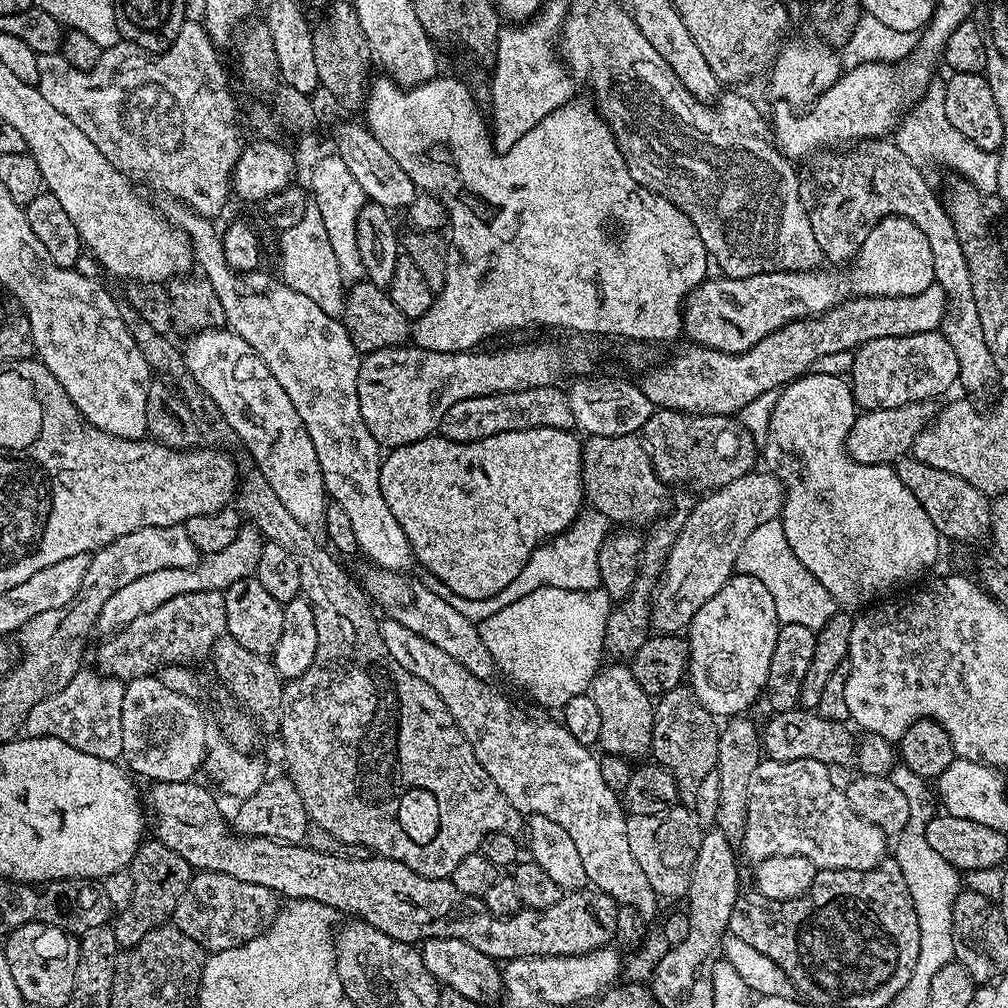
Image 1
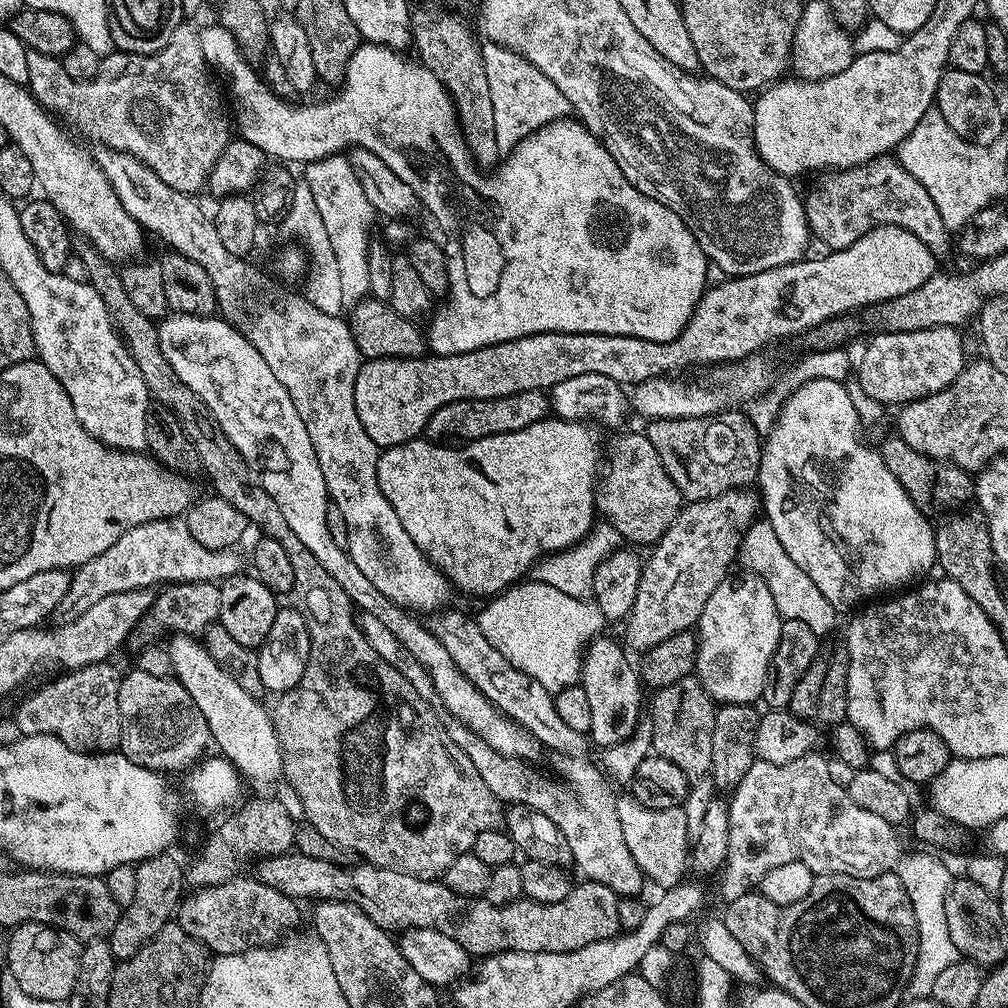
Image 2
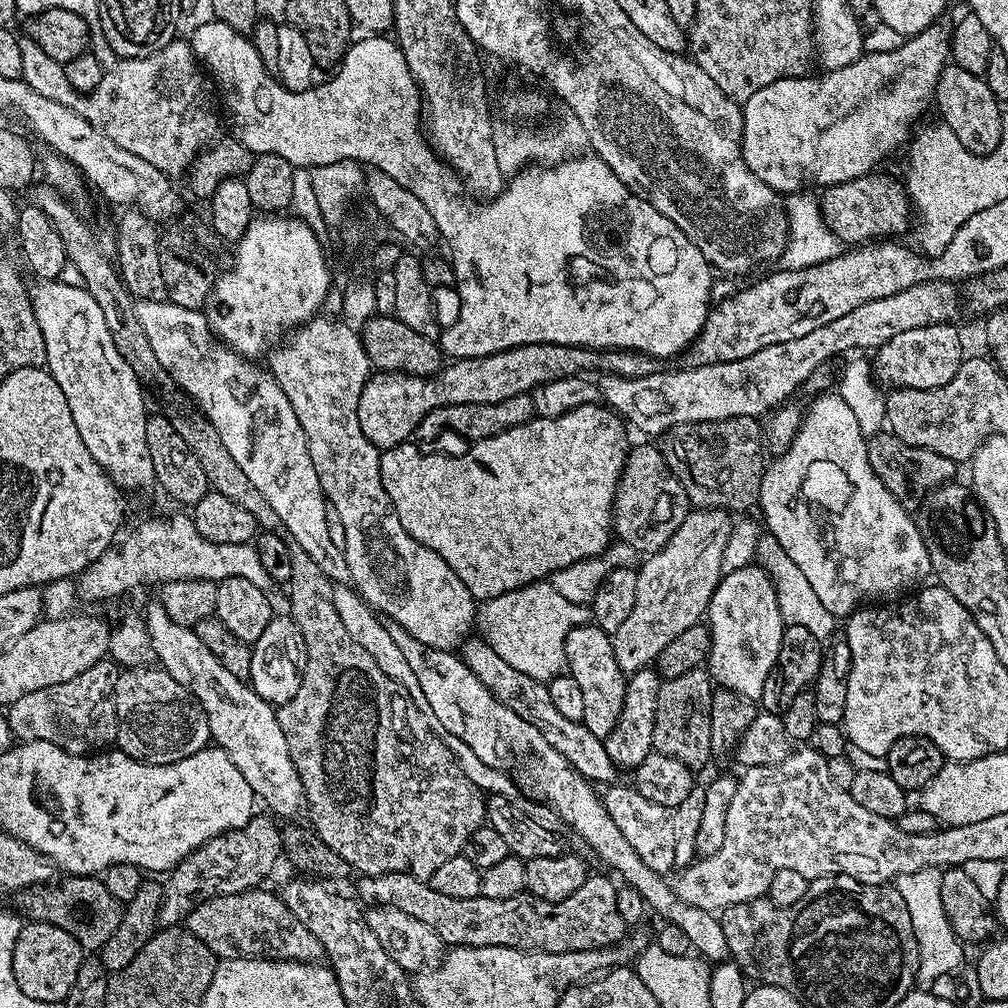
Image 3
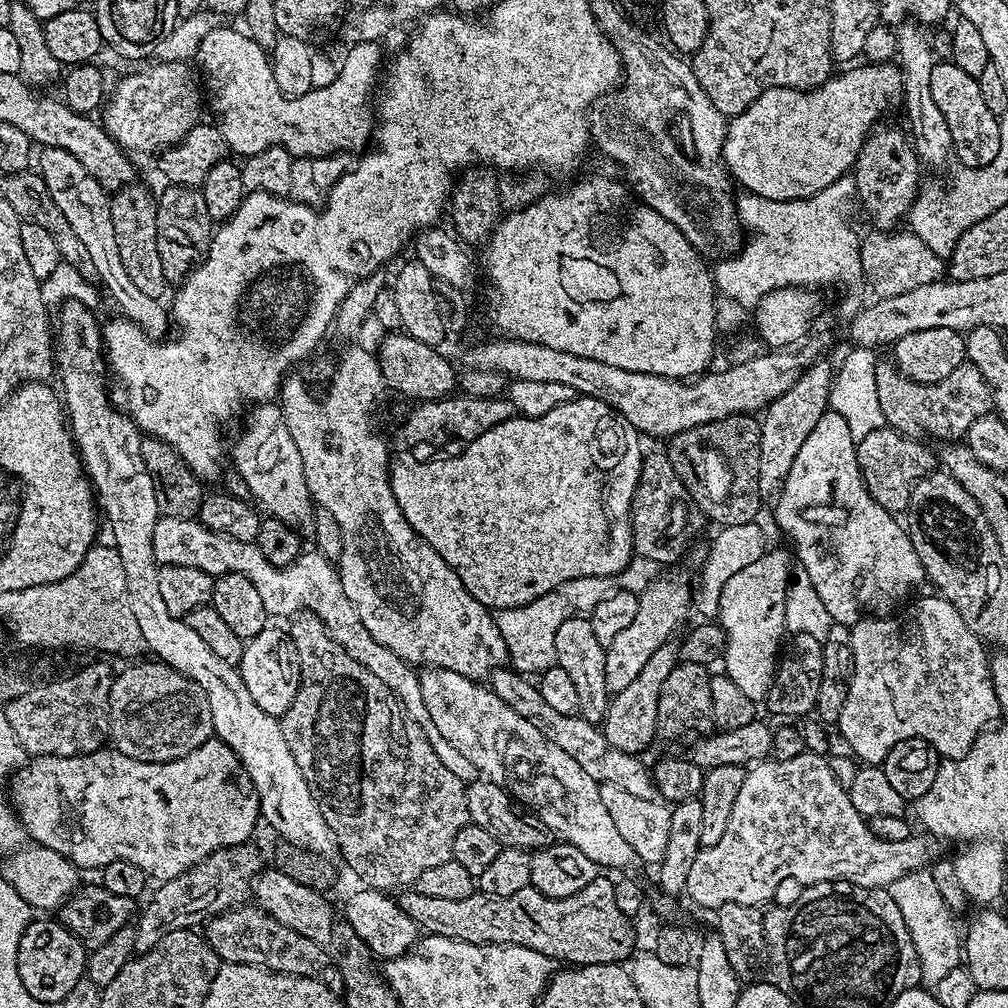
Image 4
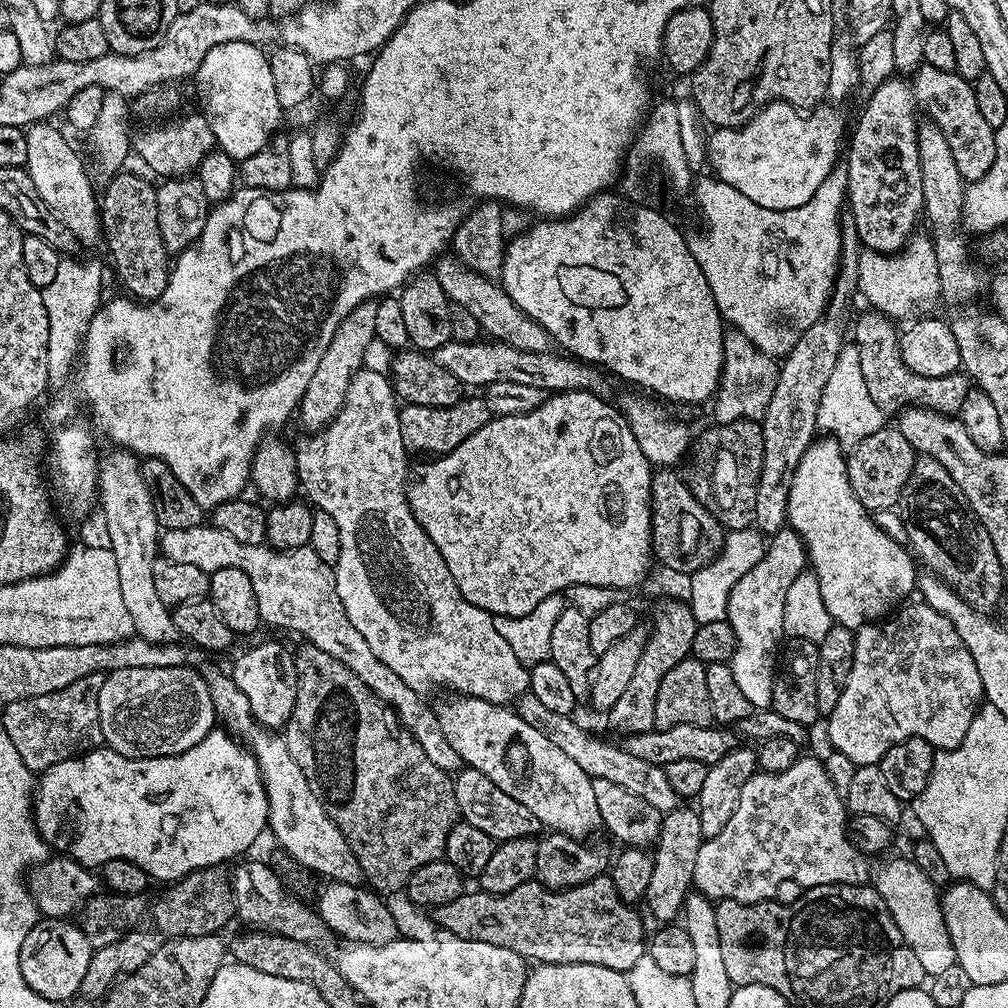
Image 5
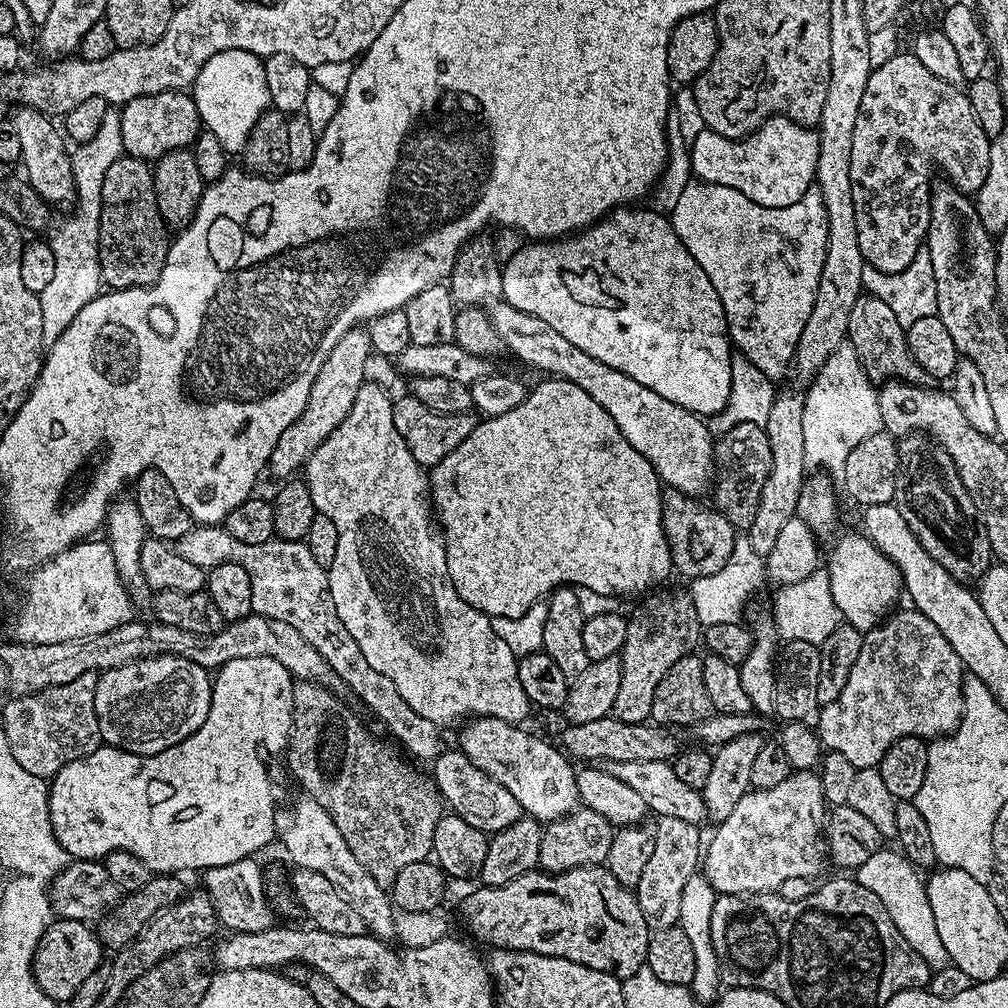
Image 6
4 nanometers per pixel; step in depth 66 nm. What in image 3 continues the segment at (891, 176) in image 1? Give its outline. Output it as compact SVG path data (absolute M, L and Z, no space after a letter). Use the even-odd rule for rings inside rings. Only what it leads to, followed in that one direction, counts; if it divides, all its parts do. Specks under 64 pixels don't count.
M876 175L859 176L850 182L825 187L824 196L819 197L824 221L845 245L860 246L877 238L896 238L899 232L907 230L908 223L913 223L914 207L905 185L899 179Z

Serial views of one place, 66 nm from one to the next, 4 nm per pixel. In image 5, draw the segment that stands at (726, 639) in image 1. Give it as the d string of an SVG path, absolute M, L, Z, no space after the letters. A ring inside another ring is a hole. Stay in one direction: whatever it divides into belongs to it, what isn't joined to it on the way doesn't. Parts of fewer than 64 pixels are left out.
M785 526L767 541L761 561L734 583L730 590L727 620L730 626L734 626L736 639L730 665L739 689L746 694L755 709L772 707L778 653L786 636L782 622L786 590L790 590L790 582L794 582L794 578L798 578L798 574L805 572L808 567L808 551L804 548L802 538L794 529Z

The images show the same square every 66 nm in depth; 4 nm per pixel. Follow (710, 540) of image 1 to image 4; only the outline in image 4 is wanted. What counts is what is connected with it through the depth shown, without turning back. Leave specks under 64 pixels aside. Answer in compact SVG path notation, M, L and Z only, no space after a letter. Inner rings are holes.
M664 580L647 584L643 585L639 593L638 615L631 620L630 626L626 626L626 630L616 635L614 642L610 642L604 649L606 686L609 693L626 690L626 686L630 686L634 678L638 678L638 673L642 671L642 666L646 666L646 661L654 654L654 650L658 650L658 646L662 646L667 640L673 639L676 633L672 632L679 633L685 627L684 619L687 618L688 611L693 611L694 592L691 587L688 589L684 584L667 584Z

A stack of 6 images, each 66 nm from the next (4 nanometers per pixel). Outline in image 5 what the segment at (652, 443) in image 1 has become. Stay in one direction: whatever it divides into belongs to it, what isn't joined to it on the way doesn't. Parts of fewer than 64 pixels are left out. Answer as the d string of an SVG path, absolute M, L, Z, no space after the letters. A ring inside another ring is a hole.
M746 419L709 427L700 437L697 435L691 445L686 471L688 489L725 529L751 528L756 518L756 484L760 480L764 457L762 427L757 421Z

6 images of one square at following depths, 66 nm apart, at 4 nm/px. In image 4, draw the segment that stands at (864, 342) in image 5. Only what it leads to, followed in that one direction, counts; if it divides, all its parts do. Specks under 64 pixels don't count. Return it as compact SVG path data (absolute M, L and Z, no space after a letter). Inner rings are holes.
M880 362L876 366L874 386L878 390L878 406L882 406L885 425L904 436L913 438L919 437L921 435L919 432L925 432L928 436L937 436L937 441L940 442L959 441L976 418L985 415L990 408L988 383L982 378L982 370L978 370L978 366L974 366L971 362L960 364L958 370L954 370L954 374L946 374L946 378L942 378L942 382L933 384L914 382L910 378L906 378L906 374L902 374L895 363Z

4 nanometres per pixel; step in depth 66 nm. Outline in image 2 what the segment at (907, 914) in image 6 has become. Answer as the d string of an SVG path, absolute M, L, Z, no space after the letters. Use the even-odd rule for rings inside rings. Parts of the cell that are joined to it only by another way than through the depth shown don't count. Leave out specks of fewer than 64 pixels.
M928 850L901 855L898 875L906 894L910 898L910 906L914 906L916 925L918 926L918 958L914 962L914 974L906 989L912 998L931 997L934 982L942 970L954 966L954 962L962 959L958 946L950 939L950 929L946 927L946 894L954 879L954 873L939 860L939 855Z

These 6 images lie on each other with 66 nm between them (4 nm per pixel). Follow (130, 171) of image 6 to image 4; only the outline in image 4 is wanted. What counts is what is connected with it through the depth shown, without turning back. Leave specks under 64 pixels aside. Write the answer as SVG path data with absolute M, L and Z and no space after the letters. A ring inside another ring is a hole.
M128 182L111 193L110 214L114 222L114 238L118 238L118 258L122 258L122 266L142 290L142 294L163 297L163 292L170 288L166 274L162 274L162 257L158 254L158 238L156 237L156 200L139 182Z

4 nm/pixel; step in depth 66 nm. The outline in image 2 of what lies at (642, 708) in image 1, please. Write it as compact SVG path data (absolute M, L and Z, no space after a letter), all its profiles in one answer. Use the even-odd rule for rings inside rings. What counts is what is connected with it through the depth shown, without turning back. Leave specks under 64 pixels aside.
M607 634L589 640L584 650L584 665L580 671L579 684L586 690L590 701L590 730L587 735L591 743L595 747L597 744L597 749L600 750L630 738L642 719L640 707L643 704L645 707L646 704L646 694L640 683L637 665L628 661L629 653L625 645L619 639L616 640L611 640Z

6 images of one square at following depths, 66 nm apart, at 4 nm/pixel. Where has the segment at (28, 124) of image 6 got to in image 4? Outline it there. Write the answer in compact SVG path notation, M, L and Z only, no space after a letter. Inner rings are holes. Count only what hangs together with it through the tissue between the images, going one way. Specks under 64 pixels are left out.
M45 147L38 156L38 171L41 178L46 182L46 190L50 190L50 198L54 198L54 206L62 210L66 222L70 222L70 227L74 234L86 245L87 252L94 262L94 268L99 283L104 283L108 287L108 292L125 308L127 319L133 320L140 325L146 335L153 338L160 338L165 335L168 324L170 328L170 316L160 305L161 301L154 296L142 294L134 282L126 274L122 266L122 258L118 258L118 238L114 238L114 222L110 214L110 192L95 181L93 175L86 172L85 166L73 154L67 153L64 149Z

